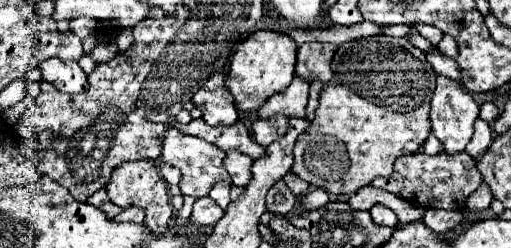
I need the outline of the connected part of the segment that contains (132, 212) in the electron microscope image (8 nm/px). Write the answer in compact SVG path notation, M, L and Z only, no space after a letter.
M127 207L121 215L113 217L113 221L131 221L131 223L143 223L143 211L139 207Z

